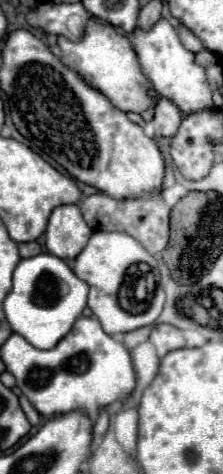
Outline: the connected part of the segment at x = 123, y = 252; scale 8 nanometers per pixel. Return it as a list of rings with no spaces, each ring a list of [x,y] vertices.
[[[94,231],[94,235],[90,237],[88,245],[82,249],[82,253],[76,257],[76,265],[74,265],[74,273],[76,277],[80,277],[82,281],[86,281],[90,285],[90,293],[88,293],[88,307],[92,309],[92,313],[96,315],[96,319],[102,323],[102,329],[108,335],[114,333],[128,333],[134,329],[140,329],[144,325],[152,325],[156,323],[158,315],[162,313],[164,305],[150,305],[146,311],[142,313],[128,313],[120,307],[118,303],[118,287],[120,281],[124,279],[126,267],[134,265],[134,263],[148,263],[150,267],[158,267],[158,261],[130,235],[126,233],[108,233],[108,231]]]

